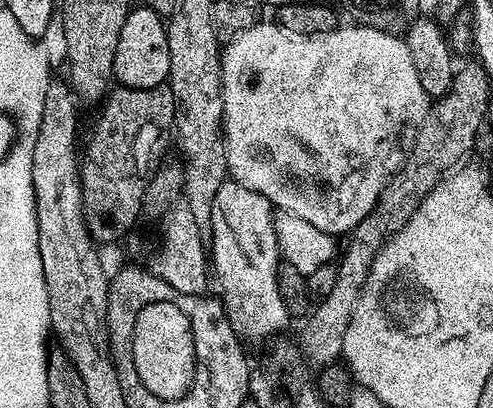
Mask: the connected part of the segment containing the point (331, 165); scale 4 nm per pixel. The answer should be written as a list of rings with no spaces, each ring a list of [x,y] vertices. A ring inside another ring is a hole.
[[[256,22],[248,30],[233,33],[229,37],[230,45],[221,49],[222,134],[226,138],[227,173],[244,186],[264,194],[264,198],[268,198],[275,209],[296,218],[304,218],[304,222],[316,226],[316,230],[335,238],[342,238],[353,232],[354,227],[374,209],[390,179],[402,169],[410,147],[416,142],[420,122],[424,122],[432,103],[424,86],[420,86],[420,74],[416,74],[412,53],[408,51],[406,41],[401,35],[353,22],[347,25],[347,28],[336,27],[328,34],[295,34],[292,30],[284,30],[276,22]]]

